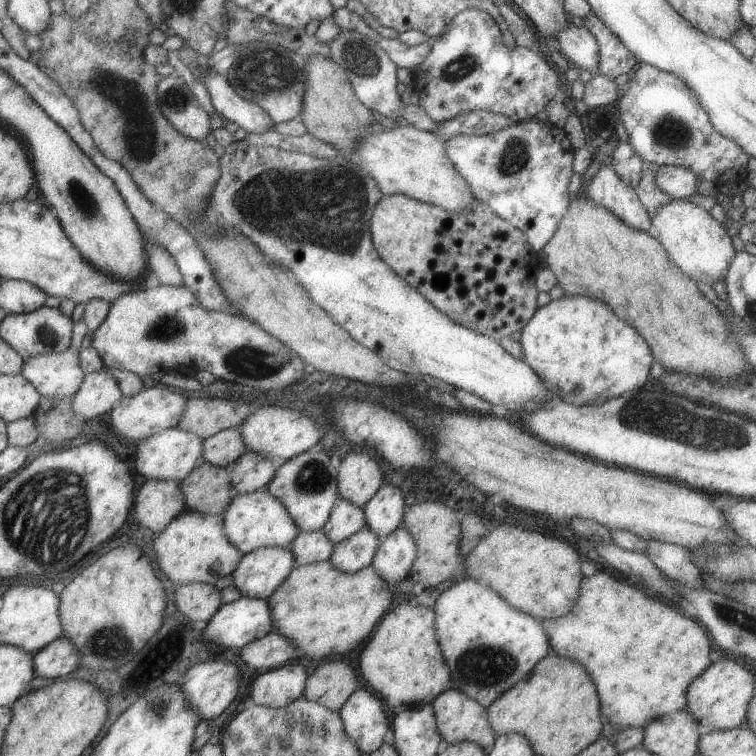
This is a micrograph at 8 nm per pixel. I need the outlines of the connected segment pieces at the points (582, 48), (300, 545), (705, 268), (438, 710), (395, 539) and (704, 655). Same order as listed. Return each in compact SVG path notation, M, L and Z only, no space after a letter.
M570 24L558 33L556 39L561 54L570 63L582 70L589 70L592 76L599 74L599 42L586 27L578 28Z
M323 530L300 531L289 548L299 566L329 561L334 552L334 543Z
M672 199L659 207L651 221L659 231L658 239L685 275L711 286L718 280L725 280L737 250L724 224L714 219L709 211L696 206L690 200Z
M454 688L442 691L430 704L433 706L438 732L441 734L444 745L468 741L476 743L486 751L494 746L497 734L490 724L487 707L483 707L461 690Z
M400 526L383 538L372 561L375 571L390 587L395 587L409 576L417 546L406 527Z
M597 572L592 576L584 577L580 581L580 586L578 598L573 609L560 618L544 619L541 621L541 625L547 634L549 645L552 648L551 652L556 653L560 657L579 662L589 672L589 675L594 681L594 686L598 691L603 718L617 729L624 727L645 729L648 723L655 721L657 718L686 710L686 693L689 684L711 665L710 656L708 654L710 654L712 644L710 644L710 634L707 632L707 629L700 625L699 621L692 615L689 616L684 612L678 612L675 605L666 604L666 602L662 602L662 600L654 600L654 598L646 596L644 592L640 592L641 590L636 590L636 588L630 586L628 582L620 582L620 580L616 580L616 578L613 578L610 574L606 574L606 572Z

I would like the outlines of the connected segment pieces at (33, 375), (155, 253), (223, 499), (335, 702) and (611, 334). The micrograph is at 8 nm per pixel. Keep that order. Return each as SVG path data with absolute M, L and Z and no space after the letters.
M71 346L64 352L36 355L23 362L21 374L34 385L42 398L72 397L85 377L79 353Z
M145 238L147 266L155 277L155 283L173 287L184 286L184 277L172 255L164 248L153 245Z
M204 460L179 483L188 510L211 515L222 514L230 504L230 501L239 494L232 486L229 468L217 467Z
M346 661L322 662L306 679L304 698L338 713L358 688L358 676Z
M565 295L540 307L521 330L522 359L546 383L557 400L576 405L601 405L624 392L642 388L655 358L644 338L622 322L606 304L584 295Z

